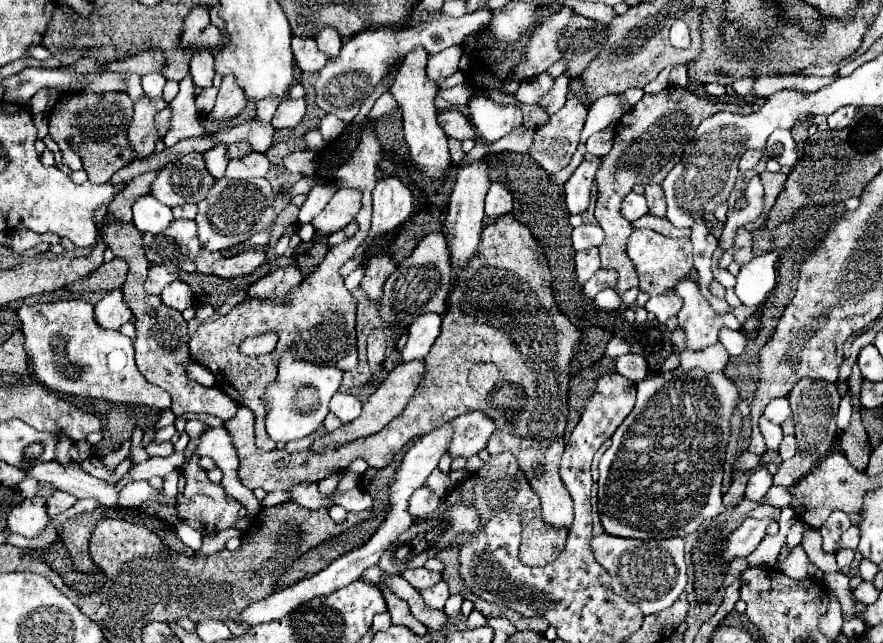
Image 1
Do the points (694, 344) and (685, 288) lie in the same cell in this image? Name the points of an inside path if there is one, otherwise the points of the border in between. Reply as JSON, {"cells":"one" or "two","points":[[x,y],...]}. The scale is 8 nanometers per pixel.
{"cells":"one","points":[[692,321]]}

